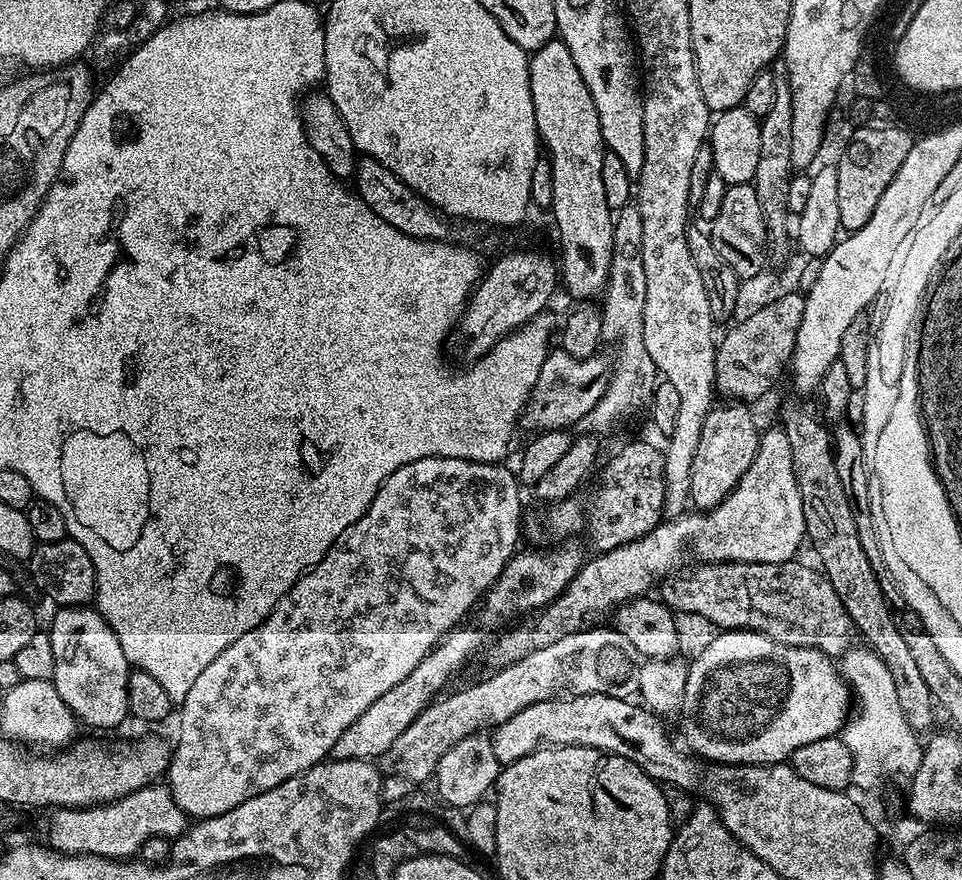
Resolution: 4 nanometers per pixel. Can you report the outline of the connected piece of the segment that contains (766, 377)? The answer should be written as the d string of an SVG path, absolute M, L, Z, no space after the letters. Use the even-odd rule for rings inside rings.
M800 292L786 294L772 304L766 304L745 320L736 320L733 328L716 345L716 392L732 402L751 402L774 387L780 376L780 367L791 361L796 345L798 326L802 326L804 296Z

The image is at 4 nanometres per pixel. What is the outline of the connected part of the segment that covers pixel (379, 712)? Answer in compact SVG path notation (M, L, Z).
M458 626L453 628L432 649L431 654L425 660L418 662L418 666L413 672L406 674L406 678L402 682L398 682L398 686L394 686L394 690L386 690L386 694L382 694L382 698L378 698L378 702L374 702L374 706L370 706L370 710L364 711L362 718L350 722L350 726L342 734L342 738L338 738L338 742L334 742L331 759L372 762L382 754L386 754L386 750L390 750L391 744L402 735L402 730L406 730L406 726L410 726L410 722L414 722L420 717L422 710L426 710L429 704L433 703L447 689L444 687L447 686L448 679L455 672L460 671L481 646L484 640L481 630L476 626L463 628Z

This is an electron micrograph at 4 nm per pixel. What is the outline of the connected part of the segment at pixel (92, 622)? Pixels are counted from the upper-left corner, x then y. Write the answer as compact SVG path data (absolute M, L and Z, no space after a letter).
M60 606L52 616L52 628L47 629L50 646L54 646L54 674L51 682L58 690L58 698L76 716L81 725L88 728L116 728L128 715L128 674L130 665L122 646L118 646L118 634L110 630L92 606Z

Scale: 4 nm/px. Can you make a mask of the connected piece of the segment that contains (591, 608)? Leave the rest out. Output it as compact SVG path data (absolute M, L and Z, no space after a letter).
M772 426L761 435L760 445L754 454L754 462L746 474L736 484L736 489L718 506L710 510L692 510L683 516L665 519L642 538L629 544L618 546L609 552L593 555L593 560L585 559L577 576L551 604L539 609L529 624L520 624L510 632L504 632L493 642L488 660L493 669L499 670L517 663L534 650L558 641L560 638L595 625L599 616L611 613L617 606L636 597L643 597L652 583L655 585L667 574L680 571L686 562L701 564L725 564L731 560L747 564L784 564L797 555L796 551L806 540L804 515L802 514L802 494L798 494L798 482L794 478L794 462L790 458L790 442L783 427Z

